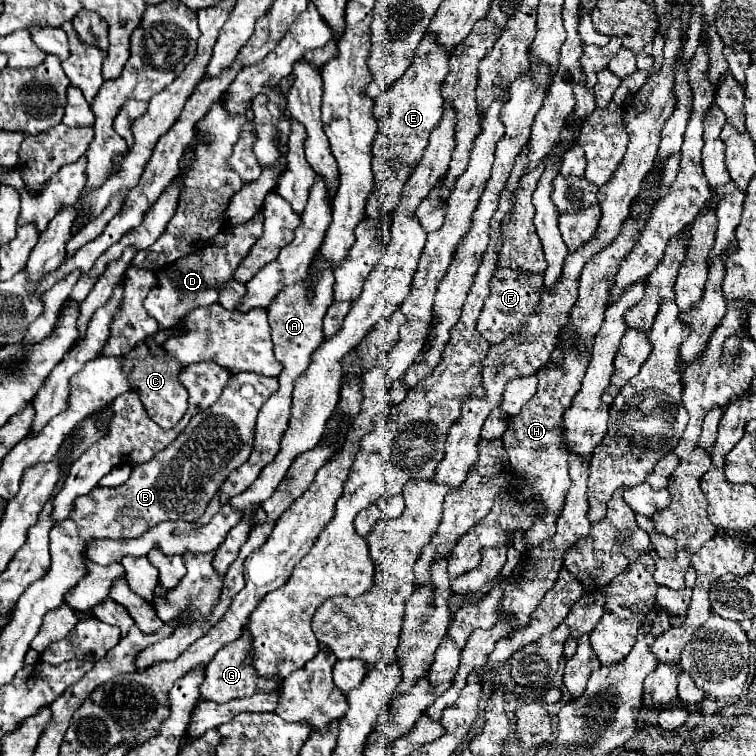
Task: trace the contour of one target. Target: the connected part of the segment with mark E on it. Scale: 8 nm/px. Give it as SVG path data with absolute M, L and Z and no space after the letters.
M422 38L414 60L406 74L394 82L390 90L386 90L374 104L374 116L378 122L378 134L374 140L374 158L372 158L372 170L374 170L374 190L368 196L366 202L366 218L376 222L376 236L378 244L382 248L390 242L390 218L386 214L392 214L400 204L400 194L422 160L424 148L428 146L430 132L438 126L442 112L444 112L444 100L440 96L440 86L444 78L450 72L450 54L438 54L438 46L434 46L434 38Z

